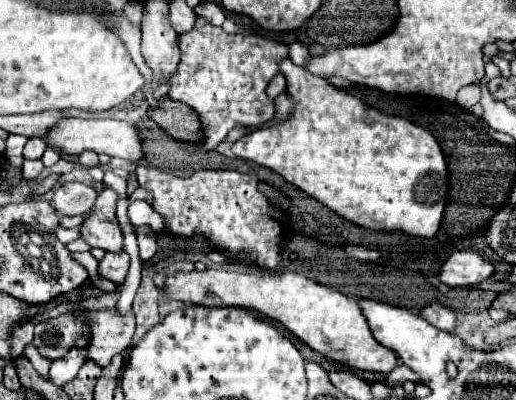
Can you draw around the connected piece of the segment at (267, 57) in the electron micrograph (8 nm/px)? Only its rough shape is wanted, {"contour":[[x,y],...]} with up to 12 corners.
{"contour":[[198,17],[178,37],[170,99],[202,115],[204,149],[274,117],[288,47]]}

